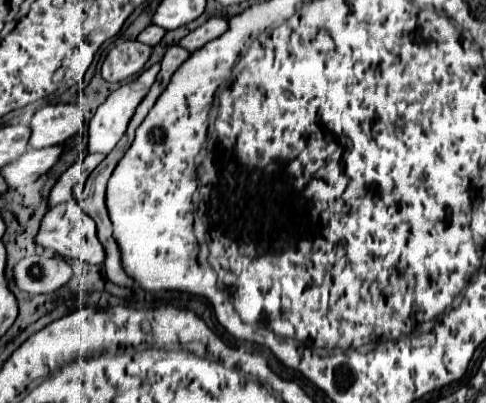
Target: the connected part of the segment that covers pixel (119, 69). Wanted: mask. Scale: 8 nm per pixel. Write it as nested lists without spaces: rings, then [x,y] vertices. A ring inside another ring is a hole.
[[[138,41],[118,43],[102,63],[102,79],[108,83],[120,83],[144,67],[150,57],[150,47]]]

